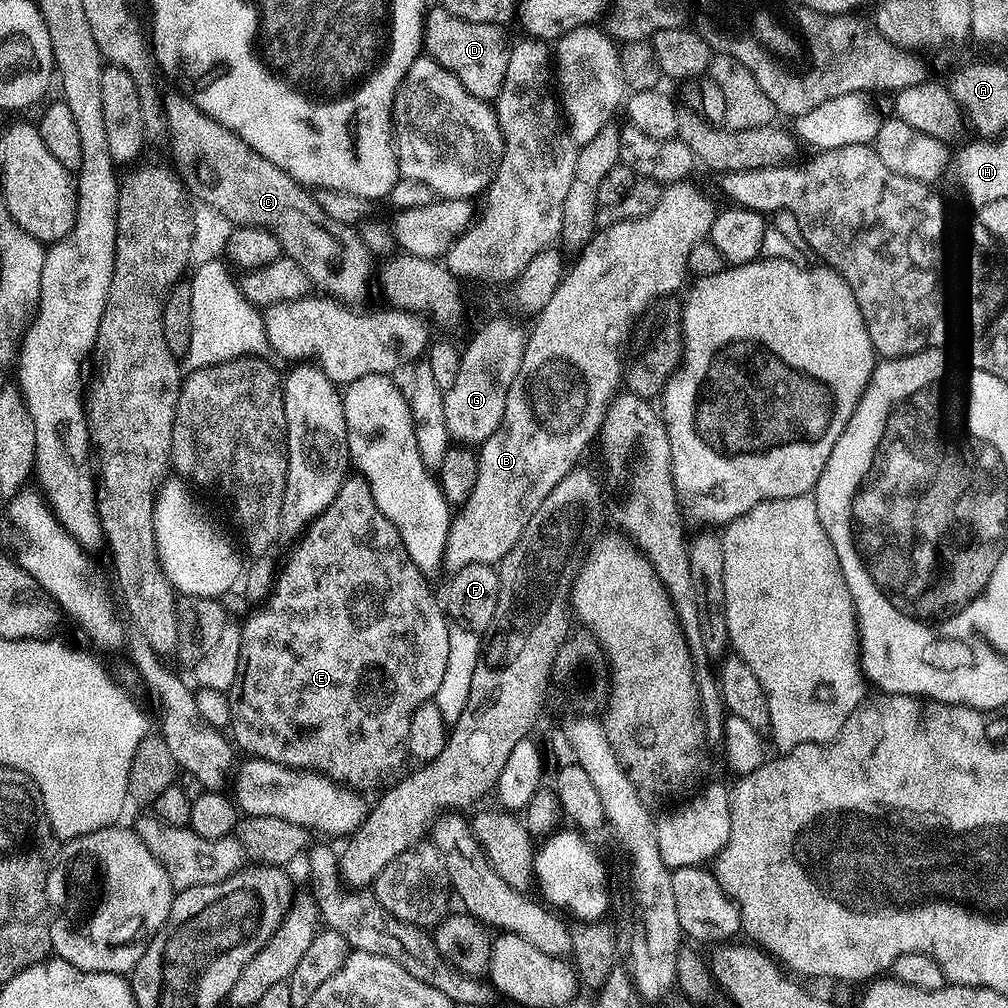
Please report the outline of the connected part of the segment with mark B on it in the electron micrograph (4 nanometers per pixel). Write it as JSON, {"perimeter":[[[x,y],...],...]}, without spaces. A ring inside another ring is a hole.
{"perimeter":[[[677,182],[667,185],[661,191],[658,206],[654,206],[654,210],[650,210],[650,214],[646,214],[642,218],[620,220],[616,224],[601,227],[592,237],[592,241],[575,257],[576,265],[572,269],[569,267],[563,273],[563,279],[544,308],[534,316],[531,321],[533,322],[532,332],[530,328],[524,341],[522,366],[518,366],[518,374],[506,394],[506,410],[502,414],[502,422],[498,426],[498,430],[494,430],[494,434],[490,434],[490,438],[486,438],[483,444],[479,445],[476,457],[478,474],[474,478],[474,490],[470,490],[470,498],[466,498],[466,502],[459,505],[457,512],[460,513],[453,520],[451,517],[446,528],[442,564],[443,567],[444,565],[448,567],[449,573],[454,573],[462,566],[470,566],[471,564],[499,565],[504,555],[518,542],[522,530],[526,530],[528,518],[534,514],[534,510],[538,510],[538,506],[542,506],[546,494],[550,494],[550,490],[554,490],[554,486],[558,486],[558,482],[562,482],[562,478],[570,475],[579,465],[576,463],[579,462],[580,455],[587,448],[588,442],[595,439],[596,433],[599,431],[599,424],[603,420],[603,412],[607,408],[608,400],[612,398],[622,384],[622,356],[621,353],[620,356],[616,353],[616,347],[619,346],[620,340],[627,341],[629,339],[630,329],[633,327],[634,321],[643,316],[657,298],[671,297],[676,294],[672,292],[678,291],[680,287],[682,287],[681,289],[685,287],[684,280],[686,281],[688,276],[690,250],[694,250],[694,246],[699,240],[707,237],[708,230],[716,217],[717,205],[714,206],[708,201],[707,194],[698,185],[690,183],[692,182]]]}

